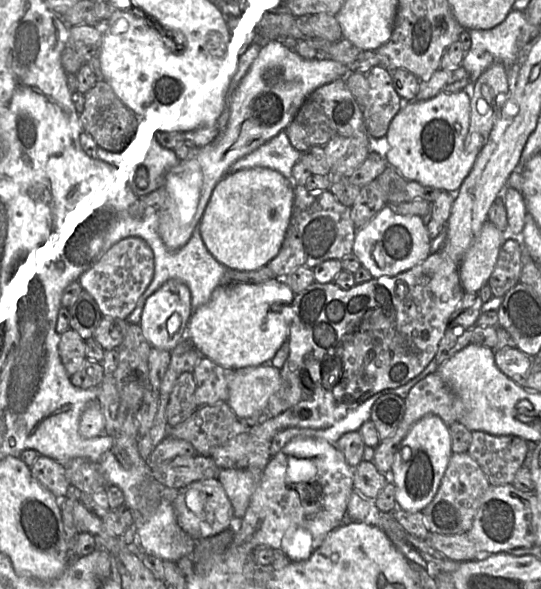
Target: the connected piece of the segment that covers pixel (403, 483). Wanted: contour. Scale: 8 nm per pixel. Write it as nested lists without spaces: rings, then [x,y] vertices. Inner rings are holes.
[[[429,414],[429,415],[426,415],[423,418],[421,418],[419,421],[417,421],[411,427],[411,429],[409,430],[409,432],[407,433],[405,438],[402,440],[402,442],[399,444],[398,449],[395,453],[391,472],[389,474],[389,476],[387,476],[387,483],[389,481],[391,481],[395,485],[395,500],[396,500],[397,507],[404,511],[407,511],[407,512],[422,512],[423,509],[425,509],[428,506],[428,504],[432,501],[432,499],[434,498],[434,496],[439,488],[441,479],[446,471],[446,468],[448,467],[452,453],[453,452],[451,449],[451,436],[450,436],[449,426],[446,425],[439,416],[434,415],[434,414]]]

